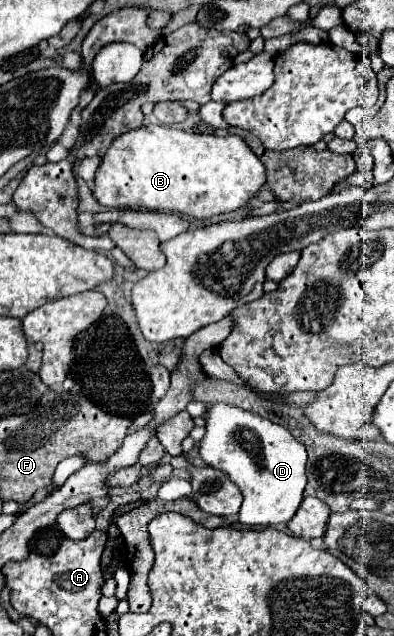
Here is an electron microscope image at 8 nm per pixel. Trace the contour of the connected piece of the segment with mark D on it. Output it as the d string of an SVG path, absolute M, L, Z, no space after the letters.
M228 403L210 405L200 457L210 467L230 475L240 487L244 503L238 521L242 525L272 527L288 523L298 511L306 487L306 449L284 427Z

